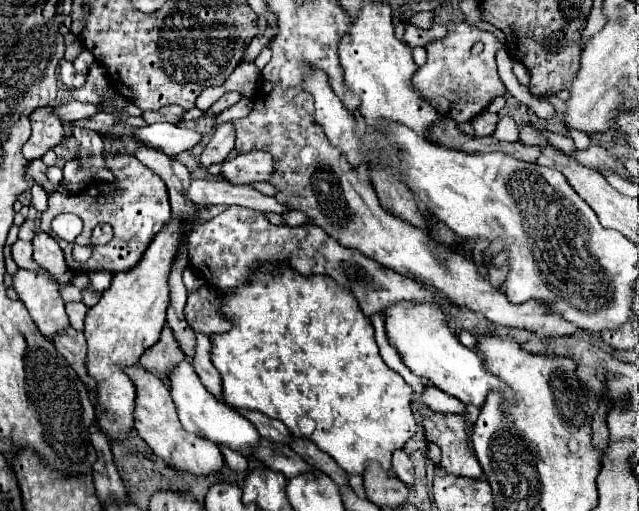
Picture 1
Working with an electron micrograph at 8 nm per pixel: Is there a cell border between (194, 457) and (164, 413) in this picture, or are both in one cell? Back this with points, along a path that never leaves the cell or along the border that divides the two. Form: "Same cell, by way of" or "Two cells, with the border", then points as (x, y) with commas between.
Same cell, by way of (176, 437)

